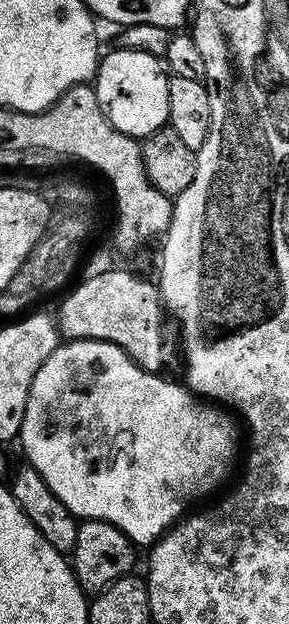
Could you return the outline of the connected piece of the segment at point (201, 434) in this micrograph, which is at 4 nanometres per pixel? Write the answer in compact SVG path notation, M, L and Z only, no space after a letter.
M68 340L66 343L60 343L53 351L53 355L49 355L49 359L41 363L41 371L37 371L33 387L29 387L29 403L25 403L25 419L21 423L18 436L18 440L23 441L23 453L27 456L24 457L26 464L32 465L39 472L41 479L49 483L53 495L57 495L57 499L61 499L61 503L65 503L65 507L69 507L69 511L75 514L76 518L116 523L135 521L134 540L144 541L144 546L147 547L154 545L188 512L187 504L190 501L205 496L210 489L217 488L226 479L227 472L231 469L231 460L239 449L239 433L231 422L232 414L224 411L218 404L200 399L190 389L176 381L166 381L159 373L145 371L126 351L108 341Z

